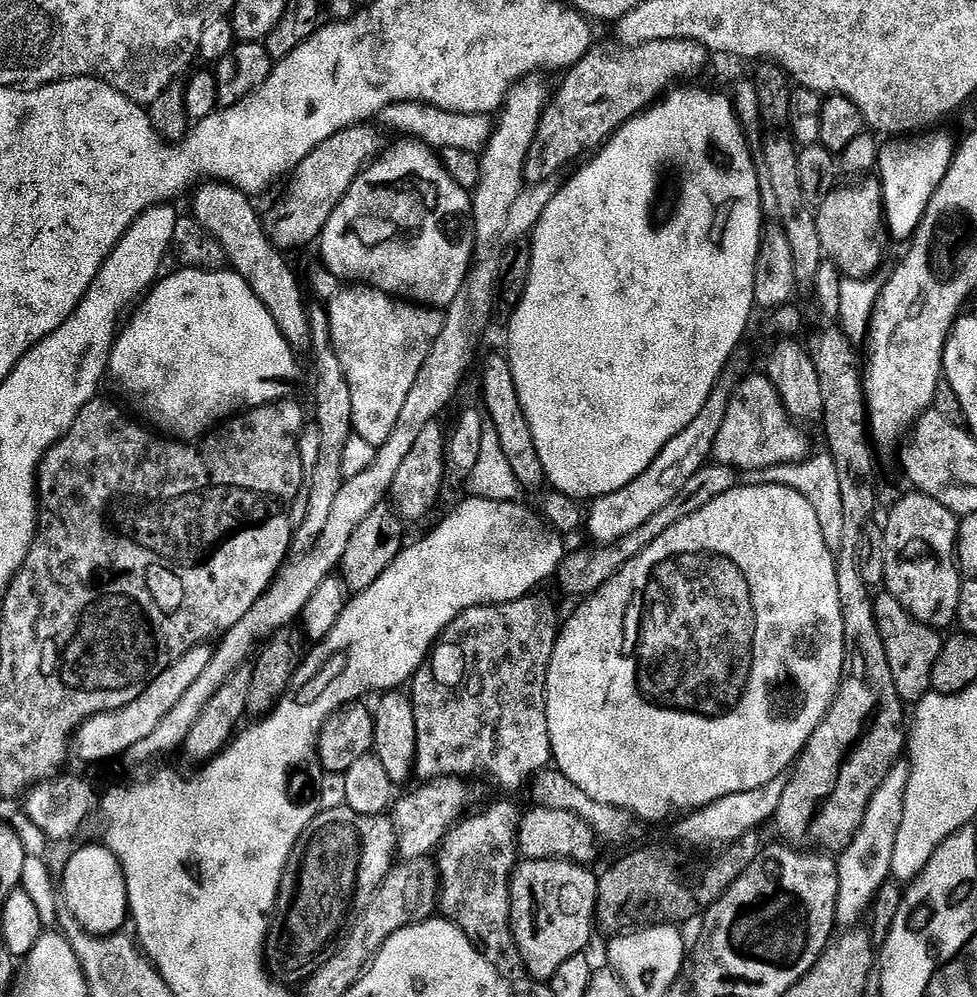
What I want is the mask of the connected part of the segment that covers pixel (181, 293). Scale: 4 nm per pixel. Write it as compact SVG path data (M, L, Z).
M187 266L181 267L179 270L181 272L176 272L173 276L166 277L167 275L165 275L143 297L142 303L135 309L135 312L137 311L136 317L129 324L127 321L123 325L122 331L116 337L115 344L112 345L110 376L113 376L136 399L137 406L157 424L155 427L161 433L167 434L169 437L181 442L196 442L201 438L207 437L217 425L227 421L233 414L239 414L245 410L254 408L261 408L264 404L275 404L289 399L293 395L292 391L300 384L300 368L296 365L295 354L292 353L293 345L290 343L288 337L284 335L276 319L272 317L272 312L260 301L256 291L235 270L210 272Z

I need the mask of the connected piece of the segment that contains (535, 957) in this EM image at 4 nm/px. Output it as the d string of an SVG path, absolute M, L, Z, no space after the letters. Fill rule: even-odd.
M525 860L519 861L518 867L512 878L512 935L515 943L518 945L519 955L522 957L522 964L526 967L527 975L534 980L551 981L554 973L558 970L558 966L562 966L562 962L566 962L566 958L574 958L577 954L585 951L584 947L592 940L592 928L597 927L596 922L596 899L598 898L598 886L600 885L597 873L591 867L583 864L573 864L570 860Z

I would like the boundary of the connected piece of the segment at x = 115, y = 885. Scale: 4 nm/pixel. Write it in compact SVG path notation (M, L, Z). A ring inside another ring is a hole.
M103 843L88 844L85 848L80 848L68 860L68 865L64 868L64 886L62 882L62 896L70 907L71 915L75 916L78 923L89 932L94 932L98 936L111 936L119 933L120 928L130 920L130 905L128 903L128 883L124 877L124 871L117 858Z

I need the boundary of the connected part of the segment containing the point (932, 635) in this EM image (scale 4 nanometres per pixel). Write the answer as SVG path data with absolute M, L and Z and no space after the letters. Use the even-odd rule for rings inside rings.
M887 590L881 591L881 596L875 597L874 615L878 630L882 634L882 642L886 646L892 687L900 695L901 700L919 702L932 691L934 662L938 662L938 654L942 650L945 637L930 625L915 620Z

